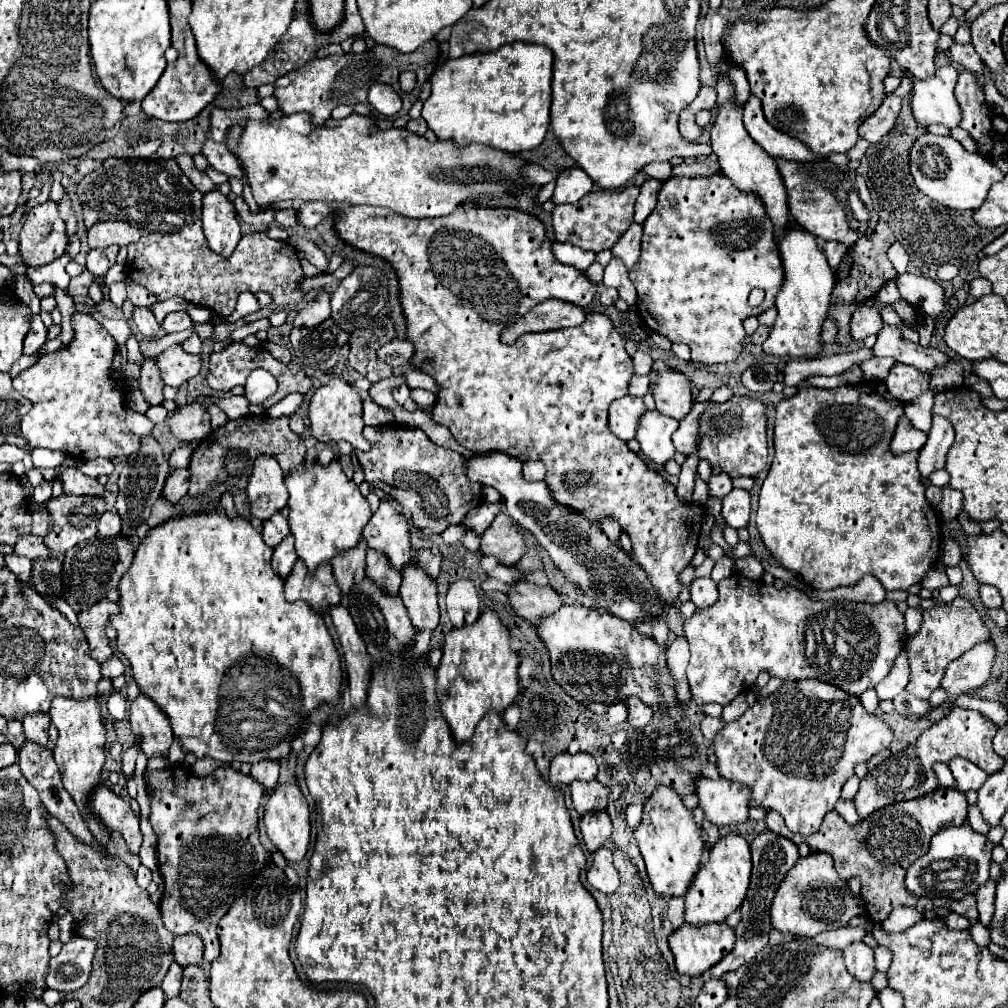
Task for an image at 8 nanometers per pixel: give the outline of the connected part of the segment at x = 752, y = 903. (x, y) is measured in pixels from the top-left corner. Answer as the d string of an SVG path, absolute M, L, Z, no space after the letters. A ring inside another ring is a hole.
M771 830L761 832L759 836L755 836L755 840L751 842L751 856L753 856L753 870L751 870L751 884L747 890L745 900L739 906L741 912L741 922L735 926L735 948L723 958L719 960L719 964L715 964L709 972L715 978L721 978L725 972L737 970L739 966L743 966L747 960L755 958L757 952L761 952L767 944L769 944L769 932L771 932L771 918L769 918L769 908L773 902L773 896L781 884L781 880L785 878L785 874L789 872L789 868L797 862L799 852L797 846L783 838L783 836L775 836Z

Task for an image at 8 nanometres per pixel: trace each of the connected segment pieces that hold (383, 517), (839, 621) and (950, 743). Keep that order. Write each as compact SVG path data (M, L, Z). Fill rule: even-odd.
M383 500L379 510L371 516L367 528L363 530L363 538L369 548L387 556L391 568L401 570L405 564L409 564L411 542L407 520L403 514L395 512L387 500Z
M737 572L721 580L717 588L719 600L705 610L697 610L693 618L683 624L685 640L691 650L687 678L693 700L701 704L729 704L737 694L741 694L741 690L753 686L761 672L769 672L781 680L817 678L859 696L867 688L875 688L889 674L893 660L905 644L905 620L891 600L883 600L879 604L811 602L795 586L777 590L773 584L743 578Z
M953 708L941 722L933 724L927 732L919 736L915 744L905 748L903 752L897 752L883 760L877 768L869 770L867 776L861 780L859 792L855 796L855 808L861 818L867 818L879 808L885 808L887 804L895 804L901 800L913 800L917 796L925 796L939 788L937 776L933 772L935 762L945 762L951 758L967 758L973 764L977 764L981 770L987 774L995 774L1003 768L1005 760L995 754L993 750L993 736L997 732L997 726L985 718L977 710L963 710L963 708Z

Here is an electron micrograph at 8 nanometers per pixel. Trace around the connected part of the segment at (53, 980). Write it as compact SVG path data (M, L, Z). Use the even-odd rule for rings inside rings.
M73 936L67 944L63 944L63 950L49 960L49 970L45 976L47 988L61 992L79 990L91 974L93 954L95 954L93 940Z

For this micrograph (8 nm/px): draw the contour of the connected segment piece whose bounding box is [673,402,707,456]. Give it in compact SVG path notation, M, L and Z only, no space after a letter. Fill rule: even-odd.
M707 402L705 404L695 404L691 408L691 412L683 418L683 422L679 422L679 428L675 430L673 434L673 444L677 448L677 452L681 452L683 456L691 454L693 448L695 448L695 442L697 442L697 430L699 430L699 414L707 408Z

